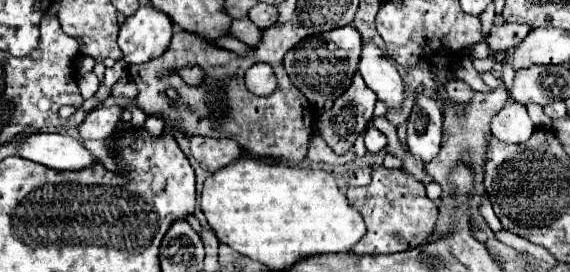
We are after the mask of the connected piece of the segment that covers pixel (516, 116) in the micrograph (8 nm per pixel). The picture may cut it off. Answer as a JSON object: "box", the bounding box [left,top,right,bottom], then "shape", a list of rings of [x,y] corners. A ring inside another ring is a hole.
{"box":[492,103,536,143],"shape":[[[508,103],[492,119],[492,135],[504,143],[526,143],[534,129],[536,127],[528,117],[526,107],[520,103]]]}

